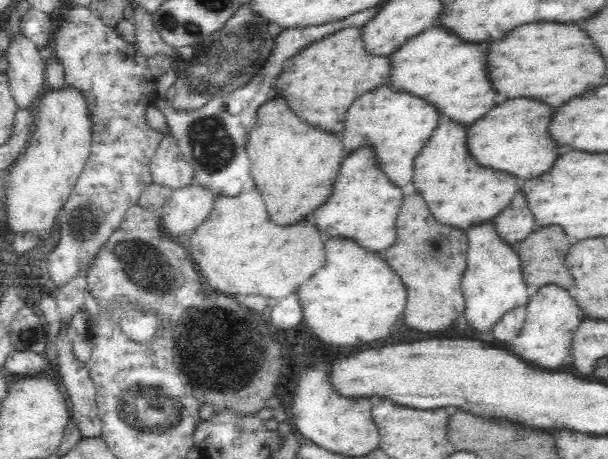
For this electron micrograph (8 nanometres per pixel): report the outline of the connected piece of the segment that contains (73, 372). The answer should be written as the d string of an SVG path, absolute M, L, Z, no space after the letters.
M59 333L56 350L59 351L58 364L60 383L69 394L71 411L69 419L75 423L82 439L102 439L101 420L97 417L94 385L83 363L72 358L70 335Z

